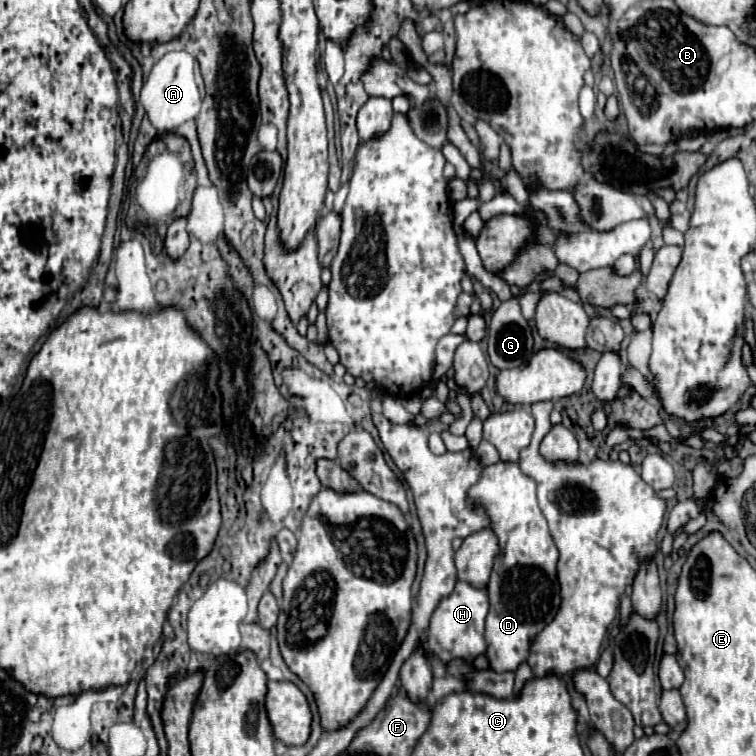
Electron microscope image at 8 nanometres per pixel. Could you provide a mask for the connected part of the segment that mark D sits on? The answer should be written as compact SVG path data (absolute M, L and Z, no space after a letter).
M495 463L485 467L469 495L491 517L491 529L499 537L501 553L489 579L489 615L485 625L489 667L497 673L515 671L529 657L531 639L553 621L561 597L557 581L559 551L549 535L547 521L537 505L535 481L519 471L517 463Z

